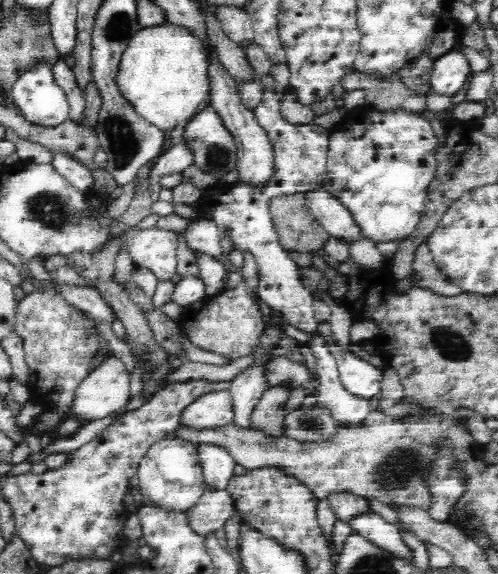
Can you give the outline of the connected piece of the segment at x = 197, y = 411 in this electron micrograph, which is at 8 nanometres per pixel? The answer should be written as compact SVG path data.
M228 388L199 396L182 411L180 422L188 428L209 429L233 422L233 400Z

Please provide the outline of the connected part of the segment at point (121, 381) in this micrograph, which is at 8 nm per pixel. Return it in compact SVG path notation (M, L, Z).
M113 354L109 355L108 358L104 358L98 368L92 370L88 377L78 385L78 388L75 390L70 416L77 420L92 421L106 418L106 416L120 411L132 398L129 392L129 381L130 376L122 360Z

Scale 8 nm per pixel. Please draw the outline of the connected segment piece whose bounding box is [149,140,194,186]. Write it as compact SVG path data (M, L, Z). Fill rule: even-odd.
M181 141L179 144L171 146L168 150L164 151L162 156L157 158L157 161L153 164L149 183L150 186L155 186L159 183L160 178L164 174L172 174L172 172L182 172L186 170L188 166L193 164L193 152L185 141Z

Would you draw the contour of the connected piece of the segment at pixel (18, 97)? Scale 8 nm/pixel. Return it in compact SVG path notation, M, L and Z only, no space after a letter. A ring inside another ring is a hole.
M48 63L30 67L29 71L22 74L9 88L9 93L16 108L26 120L32 124L53 127L69 118L69 102L66 93L56 84L50 68L52 65Z

